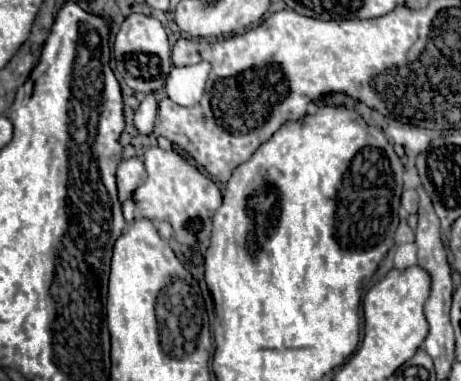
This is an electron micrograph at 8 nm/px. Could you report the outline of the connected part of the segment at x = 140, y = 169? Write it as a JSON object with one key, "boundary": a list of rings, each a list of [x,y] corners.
{"boundary":[[[131,157],[119,163],[117,167],[117,189],[119,189],[119,199],[125,201],[131,197],[131,193],[147,179],[147,171],[143,165],[143,159]]]}

